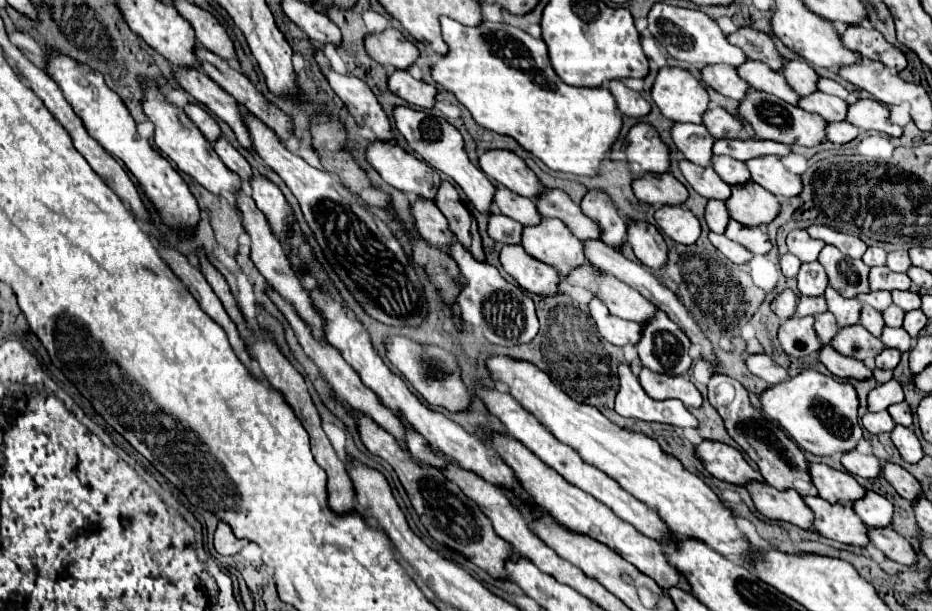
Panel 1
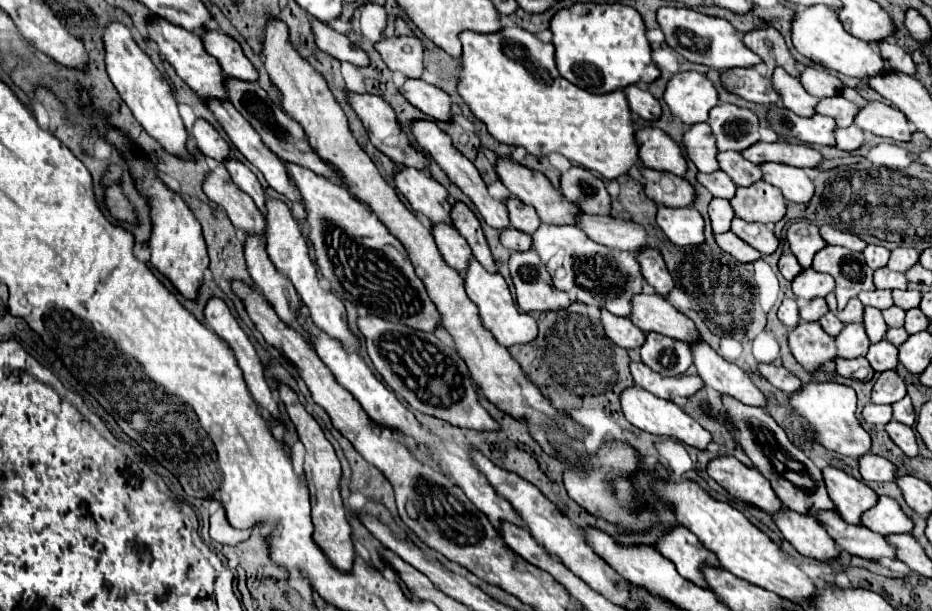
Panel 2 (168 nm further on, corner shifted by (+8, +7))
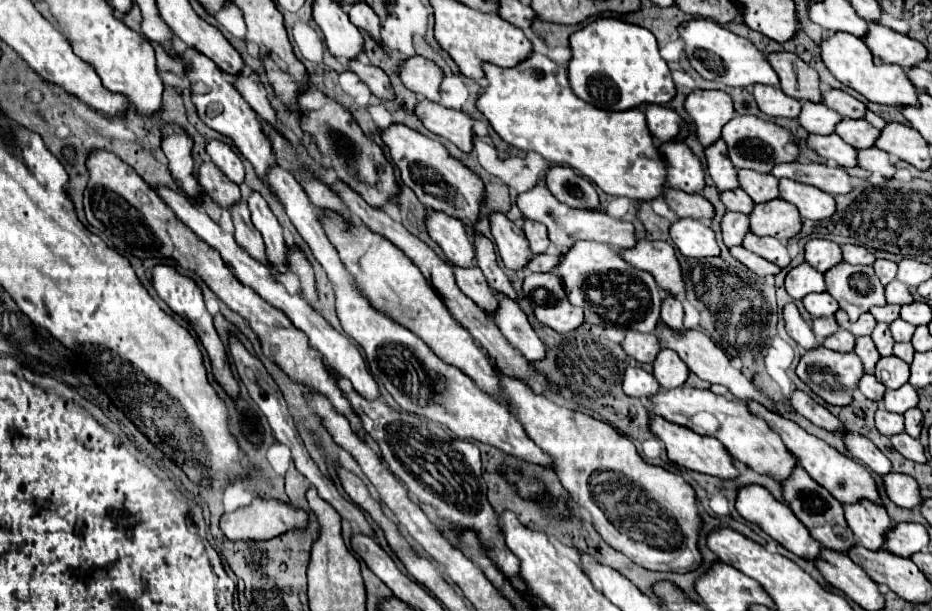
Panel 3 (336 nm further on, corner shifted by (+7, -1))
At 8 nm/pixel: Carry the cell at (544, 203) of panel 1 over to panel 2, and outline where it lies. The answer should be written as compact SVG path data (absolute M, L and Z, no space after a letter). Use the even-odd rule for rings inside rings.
M582 212L580 216L576 216L576 226L584 230L584 234L594 242L610 246L614 250L638 252L640 248L648 246L646 230L632 220L614 216L592 216Z

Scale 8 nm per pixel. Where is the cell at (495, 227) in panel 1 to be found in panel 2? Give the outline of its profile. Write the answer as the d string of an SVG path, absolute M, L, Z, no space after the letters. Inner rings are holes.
M508 226L506 230L500 230L500 244L508 250L530 250L532 238L530 234L522 234L520 230Z

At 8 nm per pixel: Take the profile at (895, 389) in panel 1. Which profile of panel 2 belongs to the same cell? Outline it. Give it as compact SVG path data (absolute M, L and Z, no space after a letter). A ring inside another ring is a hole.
M886 370L884 374L880 374L872 388L874 404L894 404L896 400L900 400L904 396L906 396L904 380L894 370Z

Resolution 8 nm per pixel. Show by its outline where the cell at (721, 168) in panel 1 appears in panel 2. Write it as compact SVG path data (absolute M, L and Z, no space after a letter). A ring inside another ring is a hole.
M732 150L718 152L716 158L718 158L718 164L720 164L720 170L724 170L736 186L750 186L752 182L762 178L758 166L740 158L738 152L732 152Z

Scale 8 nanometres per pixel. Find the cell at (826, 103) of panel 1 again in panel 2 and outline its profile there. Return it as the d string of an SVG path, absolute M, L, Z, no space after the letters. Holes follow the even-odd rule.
M838 94L838 96L832 96L832 98L820 98L814 110L818 114L834 118L838 128L846 128L846 126L850 126L854 122L854 116L856 116L858 108Z

